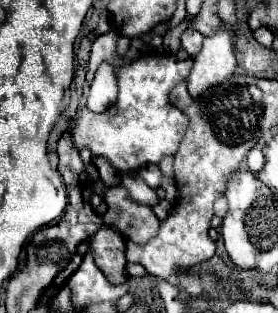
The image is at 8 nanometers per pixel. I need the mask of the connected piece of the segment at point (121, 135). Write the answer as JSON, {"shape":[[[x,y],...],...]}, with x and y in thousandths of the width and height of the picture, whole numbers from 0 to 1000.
{"shape":[[[522,169],[442,208],[421,233],[428,316],[378,361],[291,355],[263,412],[263,457],[277,476],[320,470],[335,495],[371,495],[399,527],[442,553],[493,546],[522,527],[572,527],[594,495],[622,495],[673,419],[673,367],[644,355],[615,316],[615,284],[651,265],[687,227],[694,188],[644,188],[637,176]]]}

